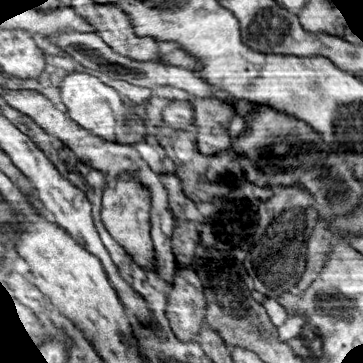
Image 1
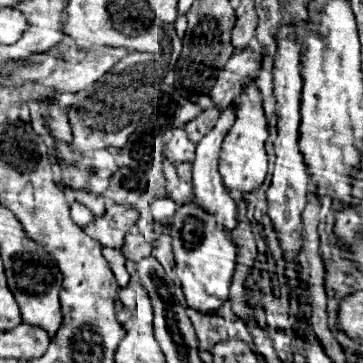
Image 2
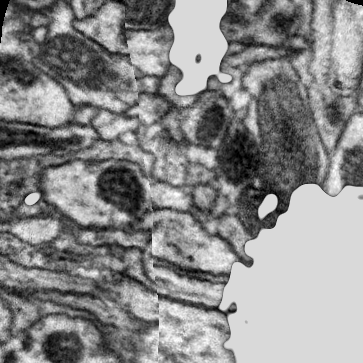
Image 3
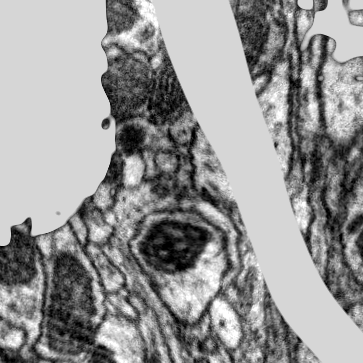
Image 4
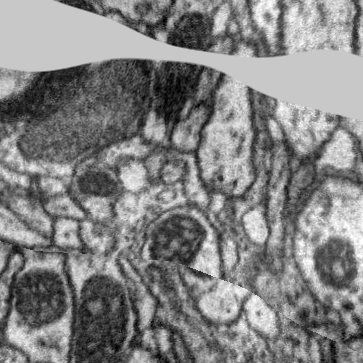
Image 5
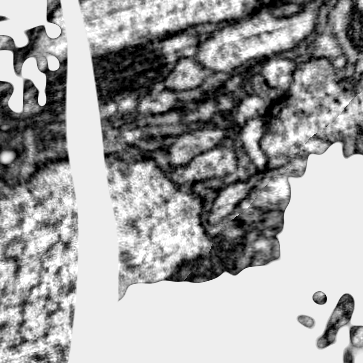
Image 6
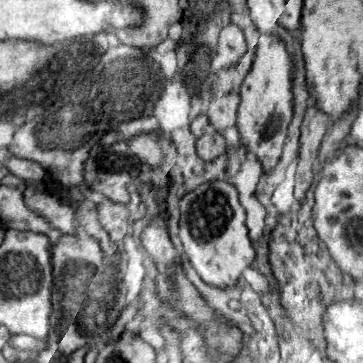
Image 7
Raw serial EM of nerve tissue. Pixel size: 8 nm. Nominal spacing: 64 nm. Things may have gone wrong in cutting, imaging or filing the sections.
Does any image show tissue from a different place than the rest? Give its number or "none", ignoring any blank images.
6

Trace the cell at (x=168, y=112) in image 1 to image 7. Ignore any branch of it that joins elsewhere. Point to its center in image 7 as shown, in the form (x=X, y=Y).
(x=113, y=215)

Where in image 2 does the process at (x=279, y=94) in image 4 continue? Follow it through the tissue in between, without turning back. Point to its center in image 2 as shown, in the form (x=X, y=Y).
(x=243, y=161)

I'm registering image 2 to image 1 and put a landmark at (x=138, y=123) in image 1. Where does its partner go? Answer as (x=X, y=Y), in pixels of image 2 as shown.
(x=183, y=231)

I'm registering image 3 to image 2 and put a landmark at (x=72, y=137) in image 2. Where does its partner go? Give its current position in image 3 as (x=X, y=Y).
(x=269, y=77)

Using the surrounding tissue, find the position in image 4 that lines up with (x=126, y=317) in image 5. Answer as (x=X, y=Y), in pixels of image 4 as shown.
(x=94, y=294)

